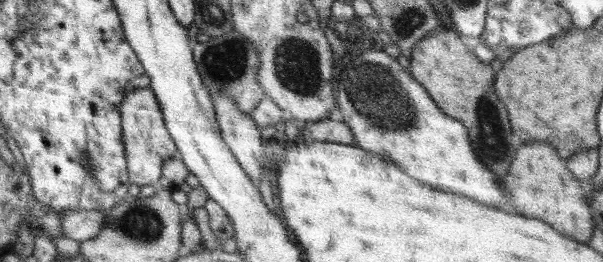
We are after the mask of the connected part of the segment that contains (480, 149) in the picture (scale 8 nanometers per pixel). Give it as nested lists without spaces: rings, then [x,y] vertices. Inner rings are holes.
[[[442,31],[426,36],[412,47],[408,71],[416,82],[420,82],[428,90],[430,98],[440,110],[459,120],[468,129],[474,153],[484,166],[496,174],[496,178],[506,176],[517,152],[510,136],[508,114],[495,92],[496,72],[490,64],[482,63],[476,57],[472,43],[454,31]]]

